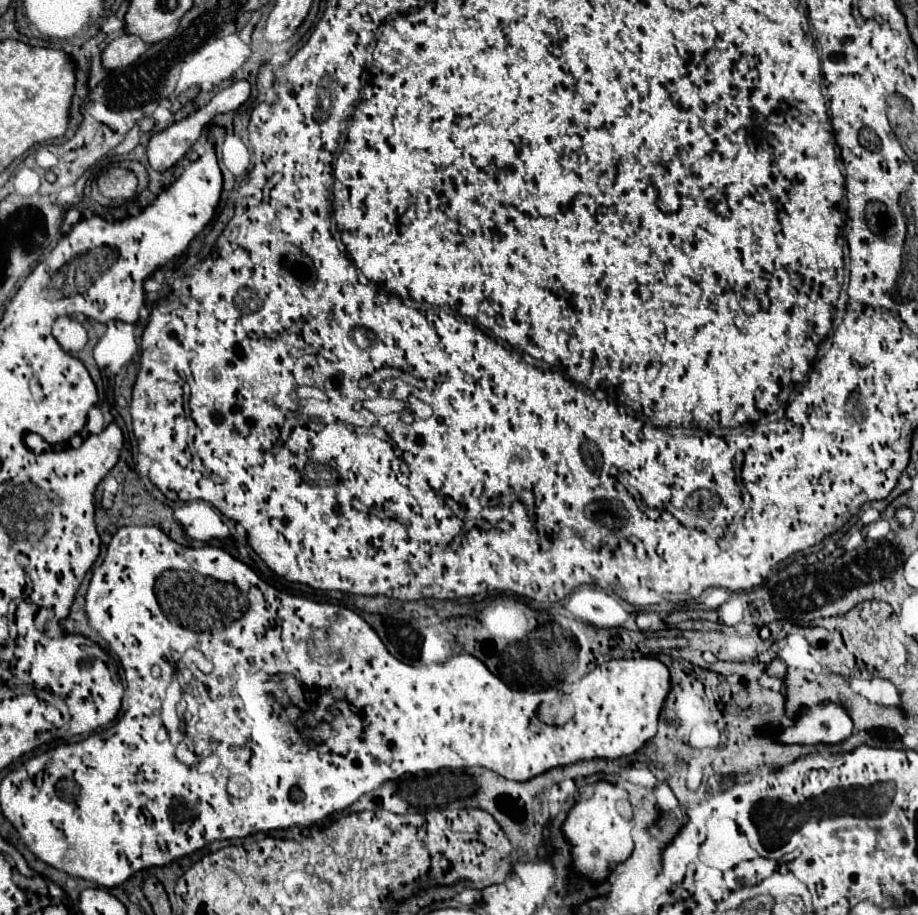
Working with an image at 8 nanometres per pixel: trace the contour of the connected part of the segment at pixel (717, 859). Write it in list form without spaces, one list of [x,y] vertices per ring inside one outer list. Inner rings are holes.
[[[707,818],[707,838],[701,842],[699,860],[715,870],[731,872],[743,862],[761,858],[759,852],[750,847],[747,836],[739,830],[735,818]]]

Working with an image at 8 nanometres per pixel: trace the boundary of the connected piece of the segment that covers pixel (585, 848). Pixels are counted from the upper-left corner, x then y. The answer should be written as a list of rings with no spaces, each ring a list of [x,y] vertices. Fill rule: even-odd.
[[[597,782],[593,798],[589,800],[577,800],[575,806],[569,810],[565,822],[563,822],[563,832],[567,836],[567,842],[571,844],[571,858],[573,858],[573,872],[585,876],[591,882],[603,882],[611,868],[625,862],[631,856],[633,850],[633,840],[631,836],[619,834],[617,828],[617,800],[627,798],[627,794],[621,788],[615,788],[611,782]],[[613,818],[613,820],[607,820]]]

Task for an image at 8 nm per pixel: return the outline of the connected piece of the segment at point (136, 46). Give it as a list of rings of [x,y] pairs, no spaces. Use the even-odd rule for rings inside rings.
[[[121,34],[115,38],[101,54],[101,64],[105,70],[115,70],[133,64],[145,52],[145,42],[135,34]]]

